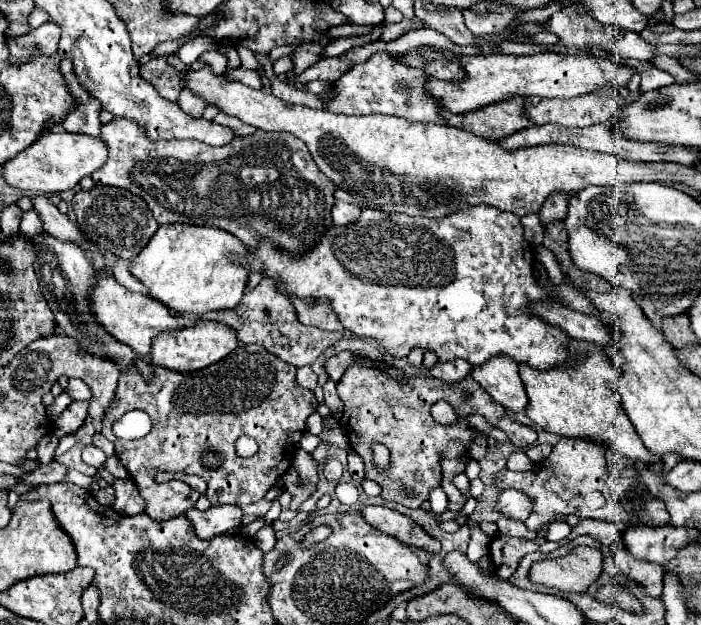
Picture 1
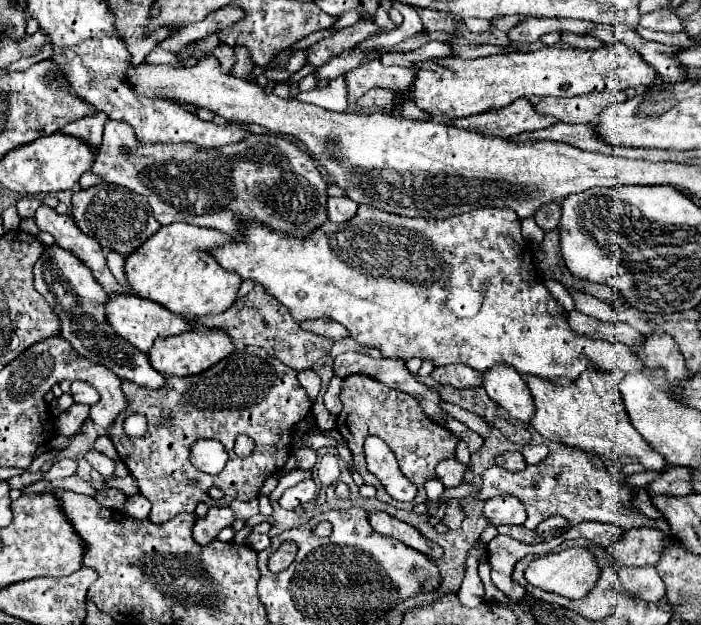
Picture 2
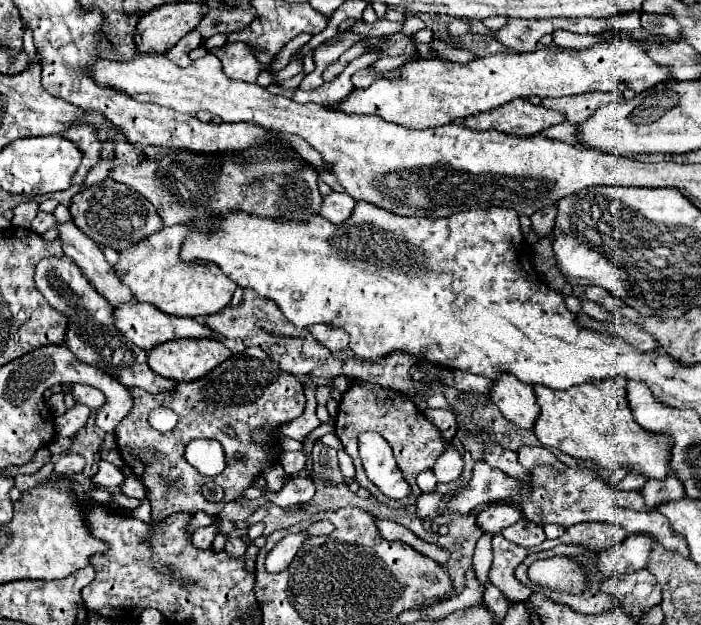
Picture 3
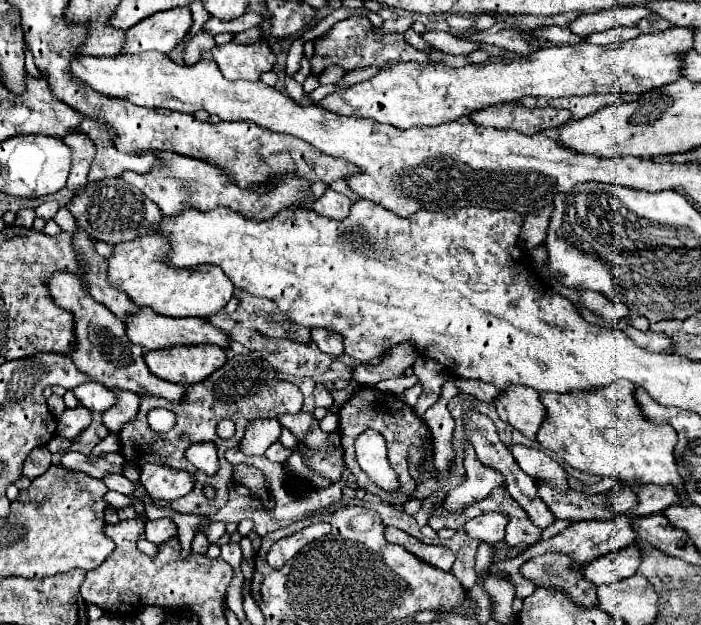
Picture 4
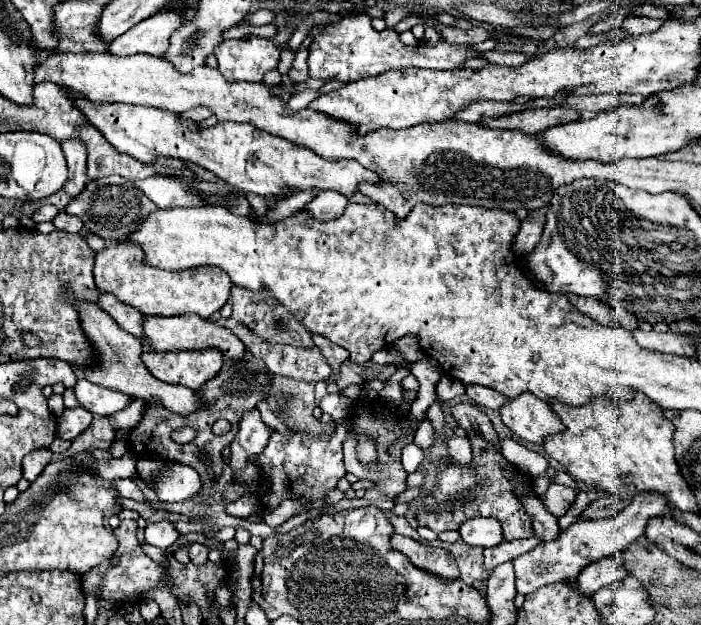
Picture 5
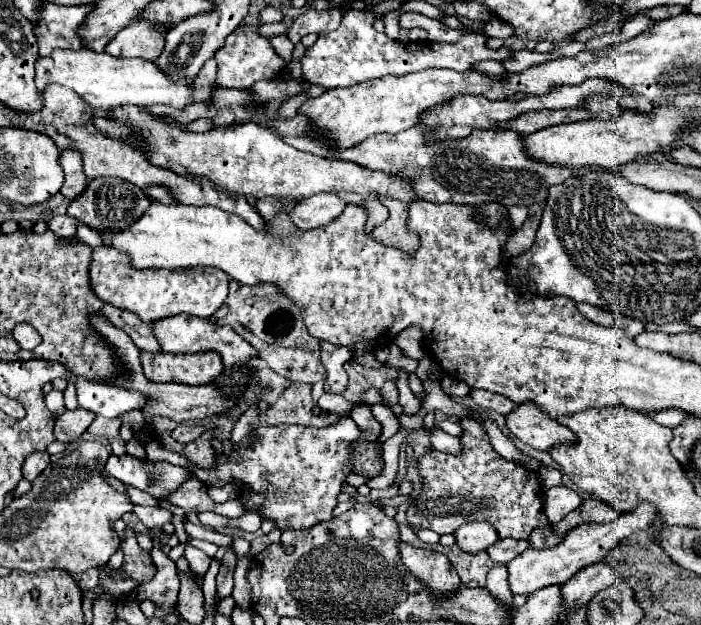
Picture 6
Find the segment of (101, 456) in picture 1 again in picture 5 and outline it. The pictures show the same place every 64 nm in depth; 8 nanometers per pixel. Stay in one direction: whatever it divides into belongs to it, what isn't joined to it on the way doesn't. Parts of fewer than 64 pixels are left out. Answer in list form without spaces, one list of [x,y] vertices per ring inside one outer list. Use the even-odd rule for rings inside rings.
[[[114,480],[114,486],[118,488],[120,496],[124,496],[124,498],[132,498],[132,500],[138,500],[138,502],[146,502],[146,498],[142,496],[142,492],[138,490],[138,486],[132,480]]]

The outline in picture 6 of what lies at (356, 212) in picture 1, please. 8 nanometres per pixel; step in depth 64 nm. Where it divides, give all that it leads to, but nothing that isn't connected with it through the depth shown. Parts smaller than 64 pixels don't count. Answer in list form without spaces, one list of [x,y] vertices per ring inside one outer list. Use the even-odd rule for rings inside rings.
[[[320,192],[296,204],[296,208],[292,208],[290,212],[290,220],[300,230],[312,230],[332,222],[332,218],[340,216],[344,208],[346,208],[344,200],[340,200],[338,196],[332,196],[330,192]]]

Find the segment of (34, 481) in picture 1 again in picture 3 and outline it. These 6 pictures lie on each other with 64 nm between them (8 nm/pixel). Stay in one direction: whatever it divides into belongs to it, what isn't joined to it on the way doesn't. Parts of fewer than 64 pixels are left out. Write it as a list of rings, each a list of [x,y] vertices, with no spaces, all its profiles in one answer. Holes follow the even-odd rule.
[[[66,454],[66,456],[56,460],[54,474],[58,474],[58,476],[72,476],[72,474],[82,472],[82,468],[84,468],[84,458],[82,456]]]

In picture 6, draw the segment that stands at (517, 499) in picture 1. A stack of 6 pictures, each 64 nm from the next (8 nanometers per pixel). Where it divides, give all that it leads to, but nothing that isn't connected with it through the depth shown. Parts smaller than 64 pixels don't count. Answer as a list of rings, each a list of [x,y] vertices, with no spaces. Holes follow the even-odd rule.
[[[472,522],[472,524],[464,524],[462,528],[456,530],[456,542],[464,552],[480,552],[486,550],[488,546],[492,546],[494,542],[498,542],[496,536],[496,528],[492,528],[492,524],[484,524],[484,522]]]

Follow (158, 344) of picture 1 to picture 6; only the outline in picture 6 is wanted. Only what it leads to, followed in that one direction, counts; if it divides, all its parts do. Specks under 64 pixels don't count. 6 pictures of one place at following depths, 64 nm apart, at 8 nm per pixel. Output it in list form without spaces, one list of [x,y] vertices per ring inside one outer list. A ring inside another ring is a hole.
[[[142,352],[140,356],[144,374],[156,382],[178,382],[200,386],[214,382],[222,374],[222,358],[216,352],[196,354],[164,354]]]

